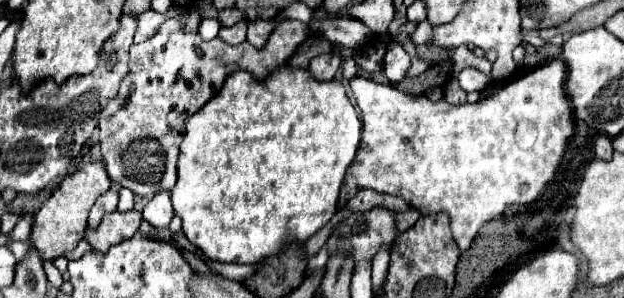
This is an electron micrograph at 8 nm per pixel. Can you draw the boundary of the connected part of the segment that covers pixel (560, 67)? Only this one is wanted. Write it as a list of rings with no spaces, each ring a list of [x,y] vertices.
[[[559,58],[559,60],[551,60],[551,62],[545,62],[543,66],[531,70],[529,74],[513,80],[511,84],[503,86],[497,94],[491,94],[475,104],[449,104],[445,100],[439,100],[439,102],[431,102],[425,94],[421,96],[411,96],[407,92],[401,92],[397,90],[395,86],[389,86],[389,84],[377,84],[373,80],[367,80],[367,78],[353,78],[351,80],[351,90],[353,90],[353,96],[355,96],[355,102],[357,106],[361,108],[361,122],[363,122],[363,132],[361,132],[361,144],[357,148],[357,154],[355,154],[355,160],[345,176],[345,186],[349,188],[373,188],[377,192],[385,192],[385,194],[395,194],[395,196],[401,196],[411,208],[417,208],[421,214],[433,214],[433,212],[447,212],[449,218],[451,218],[451,232],[453,232],[453,238],[459,246],[459,250],[467,250],[475,238],[475,234],[479,232],[479,228],[493,220],[495,216],[501,216],[505,212],[505,208],[513,206],[513,204],[531,204],[543,190],[549,182],[553,182],[555,174],[557,174],[557,168],[561,164],[561,158],[565,154],[565,148],[567,148],[567,142],[575,136],[575,118],[573,118],[573,106],[569,102],[569,96],[565,96],[565,80],[567,80],[567,66],[565,62]]]

